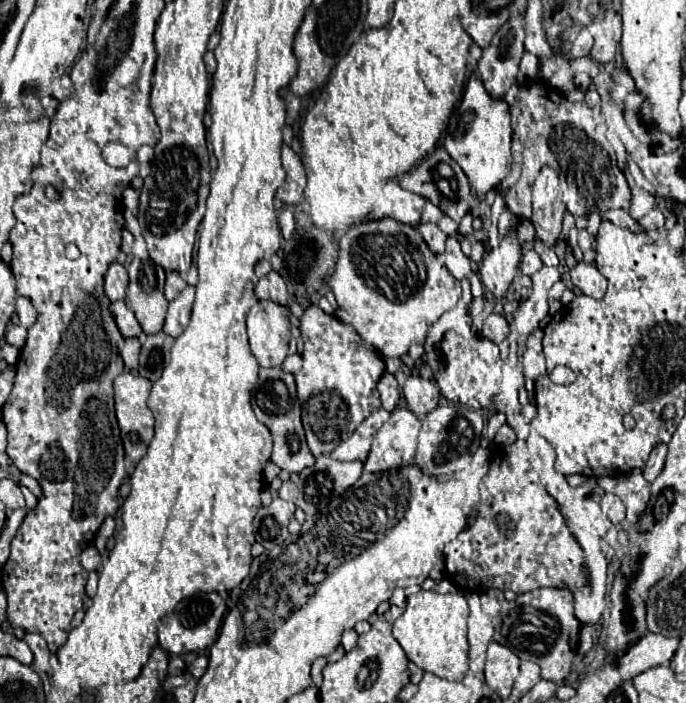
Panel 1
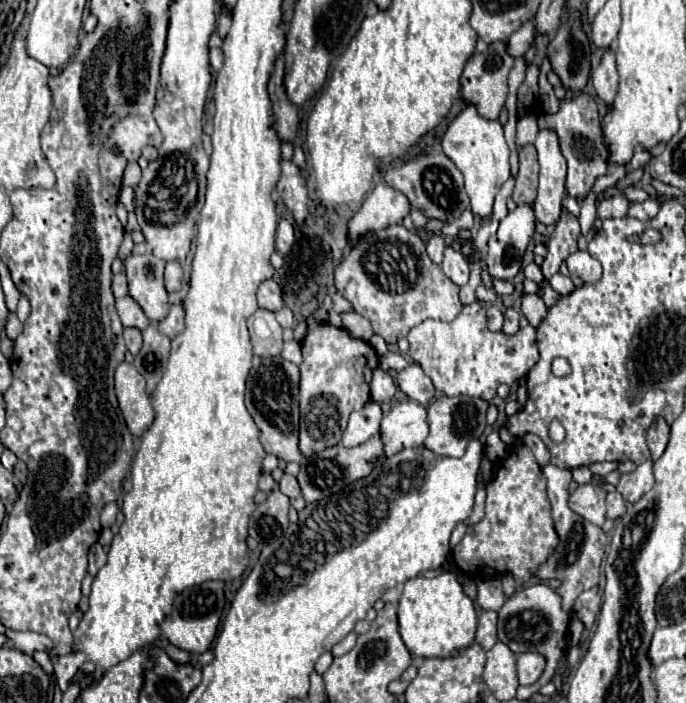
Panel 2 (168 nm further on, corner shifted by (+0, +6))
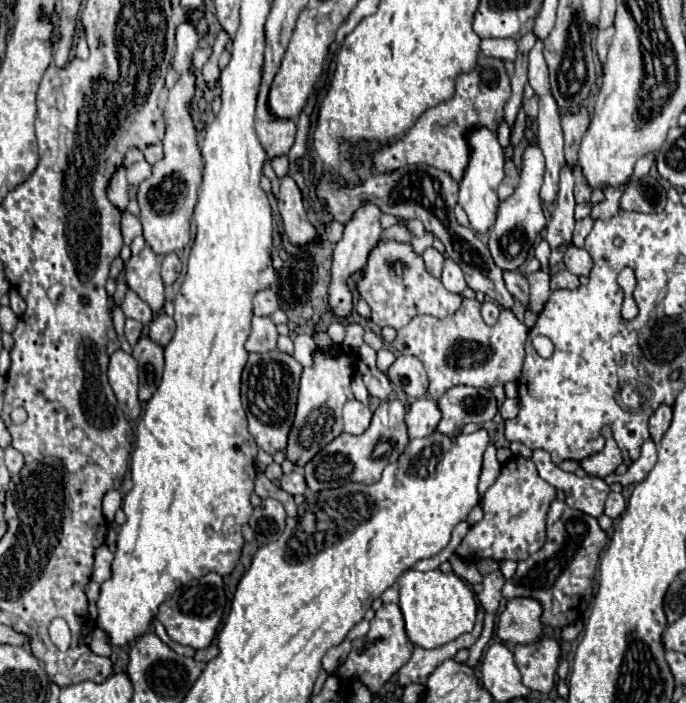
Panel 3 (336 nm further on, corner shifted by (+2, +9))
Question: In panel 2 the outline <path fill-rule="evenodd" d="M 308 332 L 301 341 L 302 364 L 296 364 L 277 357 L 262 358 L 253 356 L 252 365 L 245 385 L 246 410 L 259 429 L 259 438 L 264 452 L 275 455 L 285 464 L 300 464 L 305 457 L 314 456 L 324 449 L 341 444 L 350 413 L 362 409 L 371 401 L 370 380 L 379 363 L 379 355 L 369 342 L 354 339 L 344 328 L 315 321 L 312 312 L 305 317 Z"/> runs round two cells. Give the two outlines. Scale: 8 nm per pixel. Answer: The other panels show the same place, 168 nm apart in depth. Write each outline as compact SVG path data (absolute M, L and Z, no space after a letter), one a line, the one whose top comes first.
M312 312L305 317L308 332L301 341L302 364L299 381L299 449L310 457L341 444L350 413L371 401L370 380L379 355L369 342L354 339L344 328L315 321Z
M253 356L252 365L245 385L246 410L259 429L259 438L264 452L275 455L285 464L300 464L302 453L299 449L299 366L277 357L262 358Z

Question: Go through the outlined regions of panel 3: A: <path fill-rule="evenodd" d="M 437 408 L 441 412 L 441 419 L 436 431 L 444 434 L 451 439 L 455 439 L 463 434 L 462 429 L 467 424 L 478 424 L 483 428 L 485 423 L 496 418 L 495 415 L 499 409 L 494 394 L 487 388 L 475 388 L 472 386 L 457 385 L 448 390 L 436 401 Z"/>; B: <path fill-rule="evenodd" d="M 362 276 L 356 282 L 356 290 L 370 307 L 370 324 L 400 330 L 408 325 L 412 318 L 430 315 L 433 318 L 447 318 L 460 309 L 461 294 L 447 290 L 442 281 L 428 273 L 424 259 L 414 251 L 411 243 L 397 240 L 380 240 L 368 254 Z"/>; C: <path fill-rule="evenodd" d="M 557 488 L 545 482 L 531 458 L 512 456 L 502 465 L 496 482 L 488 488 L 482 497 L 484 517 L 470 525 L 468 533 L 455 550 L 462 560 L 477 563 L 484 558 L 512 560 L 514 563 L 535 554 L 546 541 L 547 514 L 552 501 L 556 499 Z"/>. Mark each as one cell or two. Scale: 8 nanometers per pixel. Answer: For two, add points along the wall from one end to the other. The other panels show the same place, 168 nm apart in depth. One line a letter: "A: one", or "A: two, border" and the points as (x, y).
A: one
B: one
C: one

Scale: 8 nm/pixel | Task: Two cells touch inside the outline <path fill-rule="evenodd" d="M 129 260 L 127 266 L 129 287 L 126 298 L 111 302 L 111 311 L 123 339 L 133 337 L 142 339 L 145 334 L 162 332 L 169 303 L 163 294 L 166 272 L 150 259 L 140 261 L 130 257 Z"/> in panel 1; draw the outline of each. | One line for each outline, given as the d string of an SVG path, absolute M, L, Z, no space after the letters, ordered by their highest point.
M150 259L129 260L129 287L123 301L134 313L144 335L161 333L169 303L163 294L166 272Z
M123 300L111 302L111 311L123 339L133 337L142 339L144 337L142 327L140 327L134 313L125 305Z

